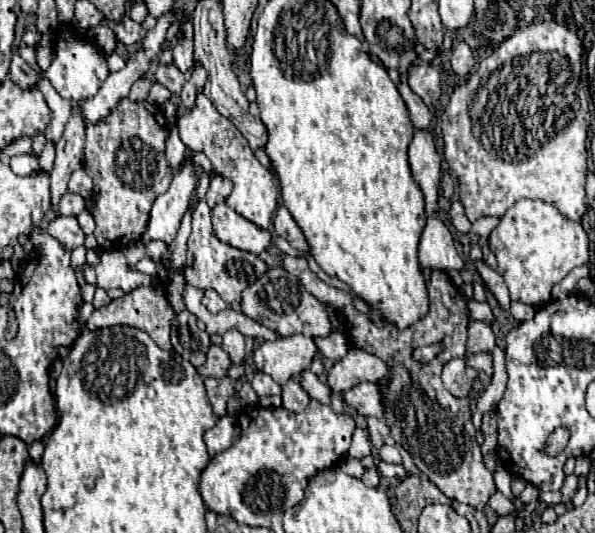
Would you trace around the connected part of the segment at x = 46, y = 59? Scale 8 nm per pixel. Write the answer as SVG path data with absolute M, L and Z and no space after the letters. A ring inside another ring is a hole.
M40 46L40 48L36 48L36 58L38 58L42 71L46 71L52 62L53 50L50 47Z

